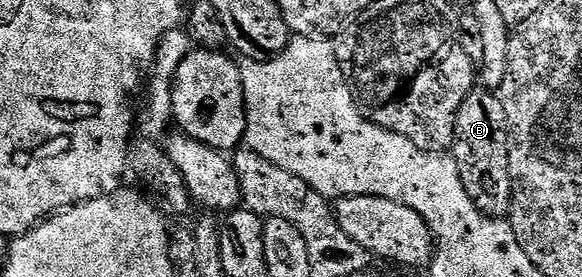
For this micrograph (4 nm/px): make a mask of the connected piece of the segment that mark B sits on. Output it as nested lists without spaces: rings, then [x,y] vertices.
[[[481,86],[464,98],[456,114],[454,127],[454,146],[452,155],[460,170],[460,182],[468,190],[468,198],[476,204],[486,216],[505,217],[510,210],[512,198],[512,178],[508,166],[510,153],[510,134],[504,118],[504,106],[500,98],[491,89]]]

